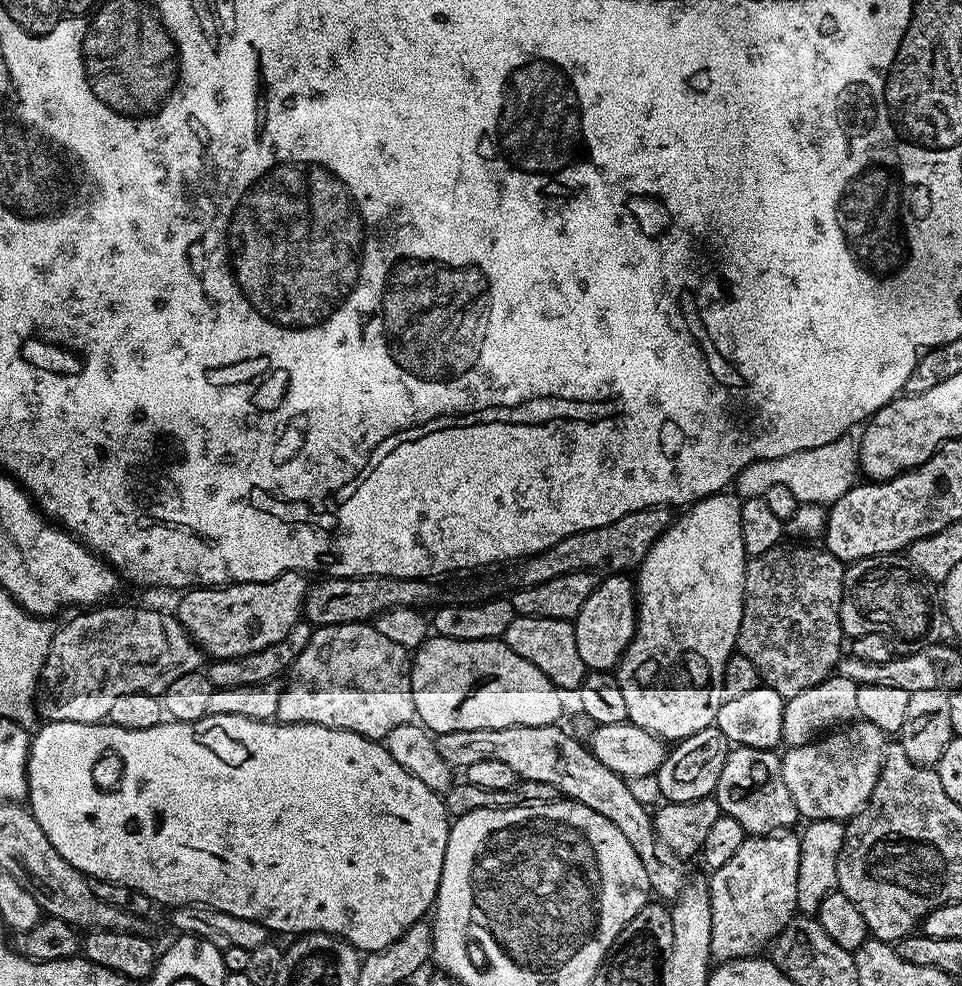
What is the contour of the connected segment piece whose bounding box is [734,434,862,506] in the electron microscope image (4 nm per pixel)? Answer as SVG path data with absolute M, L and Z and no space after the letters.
M849 434L834 442L826 442L826 446L814 446L814 450L802 450L773 460L755 460L746 466L746 470L738 473L734 488L737 488L735 491L741 497L747 498L764 496L770 486L787 486L801 505L831 506L838 498L842 498L842 494L856 487L861 472L860 446L857 437Z

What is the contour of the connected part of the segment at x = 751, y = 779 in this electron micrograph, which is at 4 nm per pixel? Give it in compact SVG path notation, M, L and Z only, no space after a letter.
M733 747L726 758L726 766L722 766L714 795L721 813L735 818L748 836L771 836L792 830L797 827L796 820L801 819L782 778L781 753L771 748Z

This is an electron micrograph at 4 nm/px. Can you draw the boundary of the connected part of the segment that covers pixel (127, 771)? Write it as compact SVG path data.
M230 714L207 715L193 724L172 720L146 730L130 730L111 722L83 724L61 720L41 723L36 730L28 746L26 804L38 826L42 826L42 834L50 838L50 846L83 876L138 890L157 905L204 904L234 914L234 918L259 920L272 934L325 932L354 945L364 954L390 946L410 925L421 923L427 917L424 915L433 911L442 878L442 862L446 858L450 817L441 793L430 790L426 782L418 782L414 774L402 770L402 766L390 758L383 743L341 728L282 724Z

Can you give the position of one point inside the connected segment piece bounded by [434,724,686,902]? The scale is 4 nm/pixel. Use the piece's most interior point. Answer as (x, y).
(546, 754)

